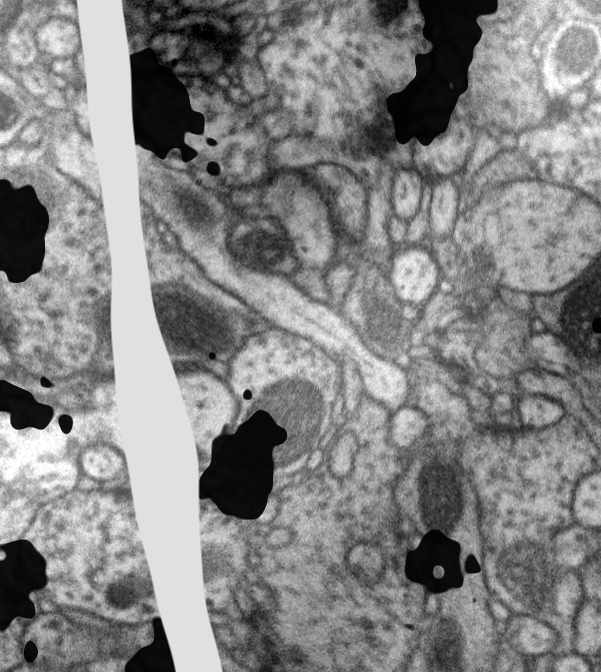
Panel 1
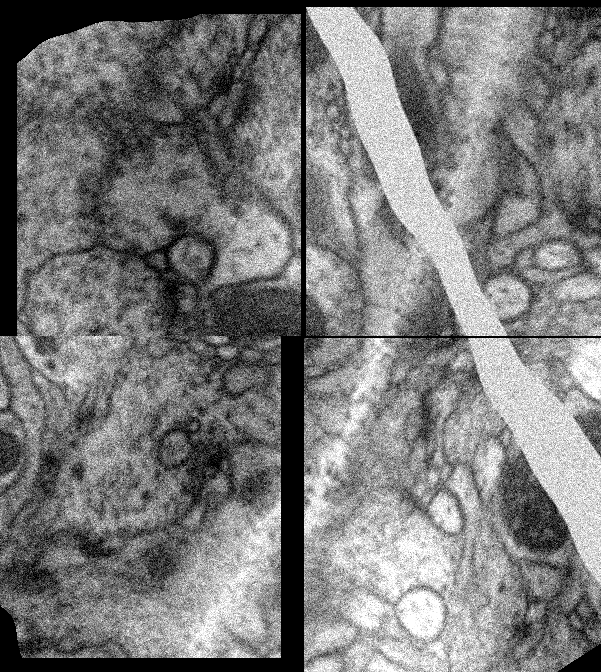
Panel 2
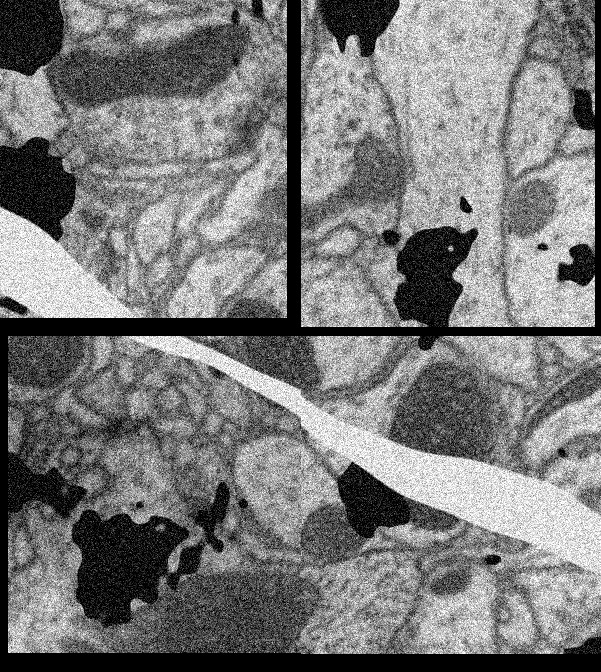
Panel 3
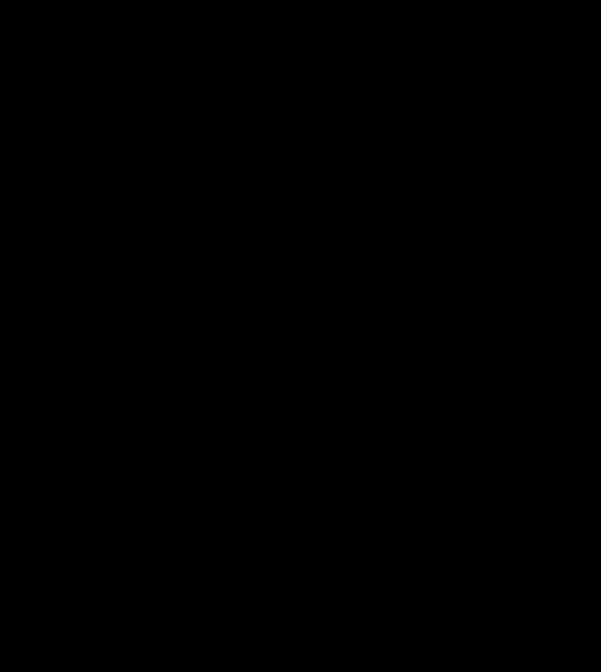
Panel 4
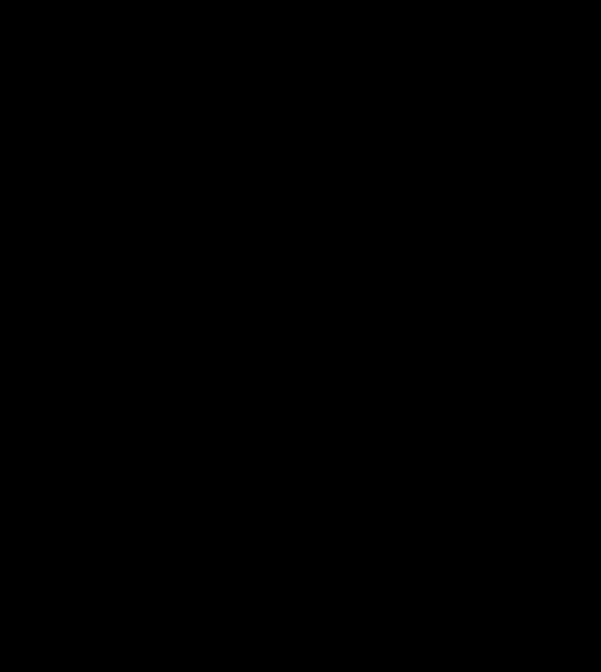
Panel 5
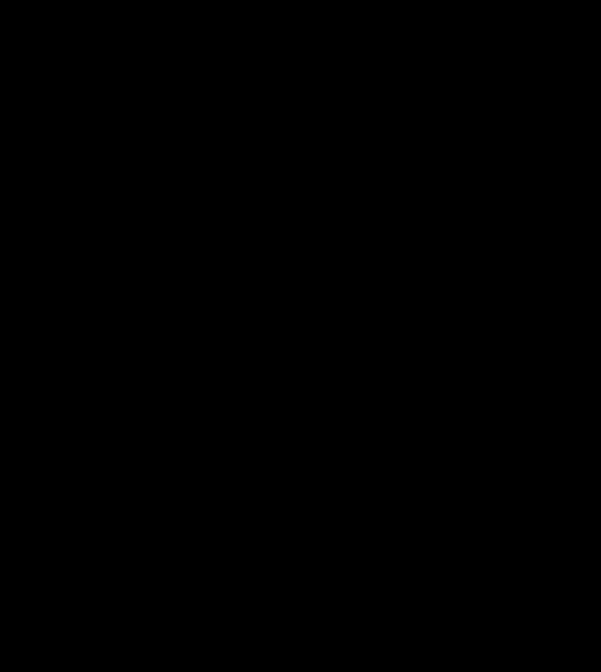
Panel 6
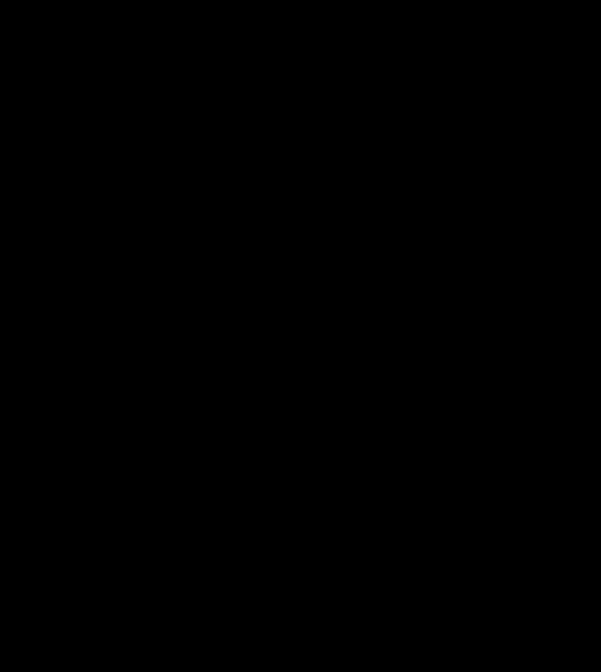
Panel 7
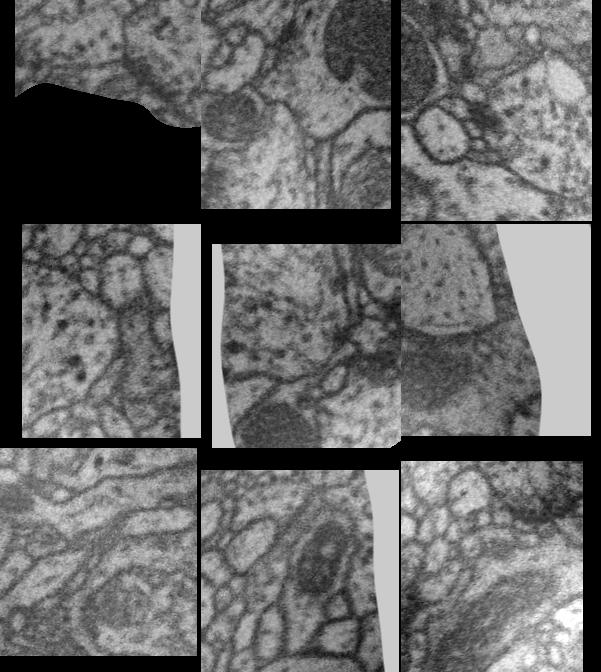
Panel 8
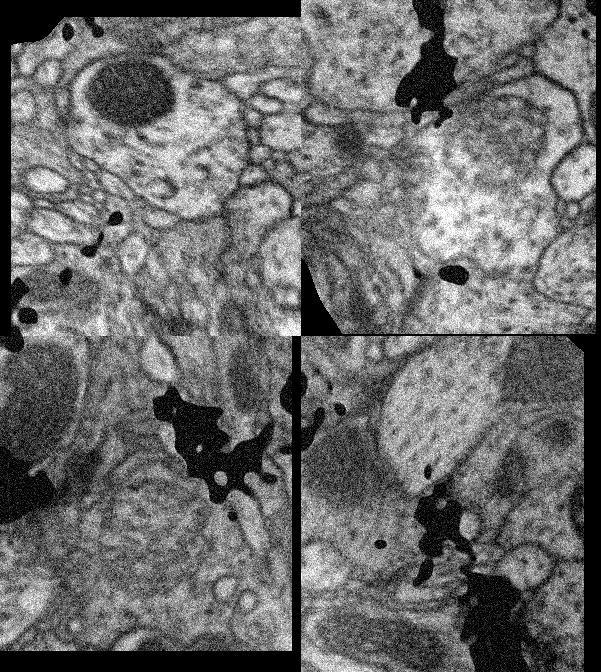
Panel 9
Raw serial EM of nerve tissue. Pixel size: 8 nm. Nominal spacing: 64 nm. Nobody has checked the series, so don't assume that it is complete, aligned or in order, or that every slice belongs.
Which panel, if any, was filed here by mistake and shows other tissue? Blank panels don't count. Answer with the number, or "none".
3

